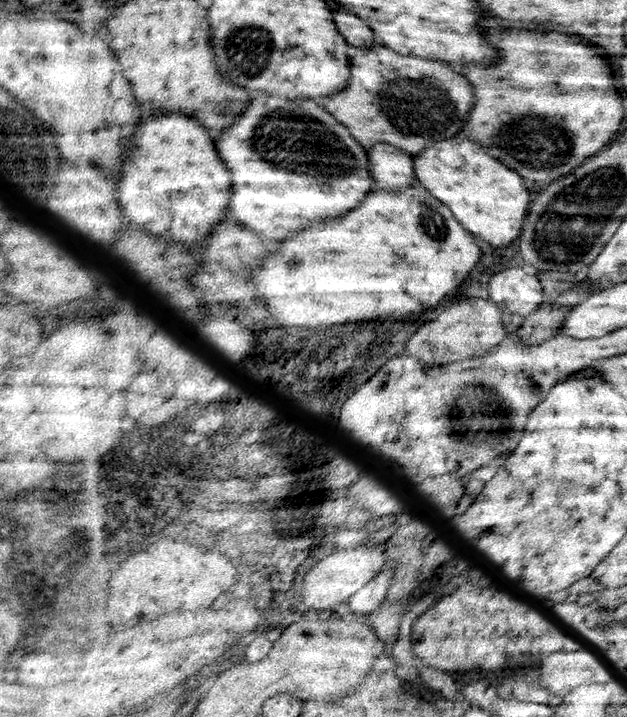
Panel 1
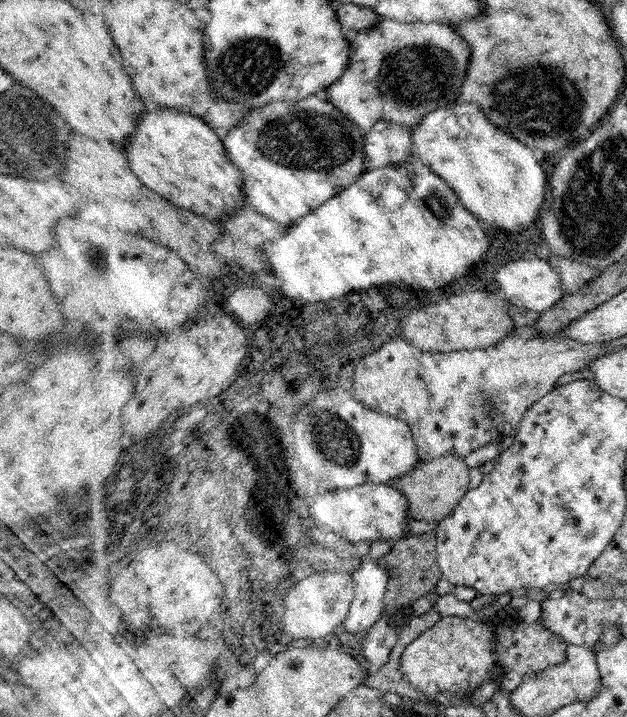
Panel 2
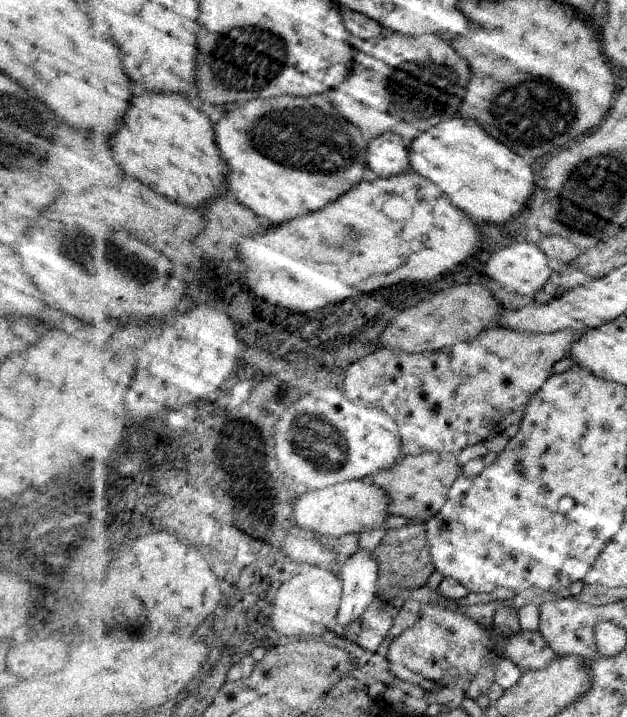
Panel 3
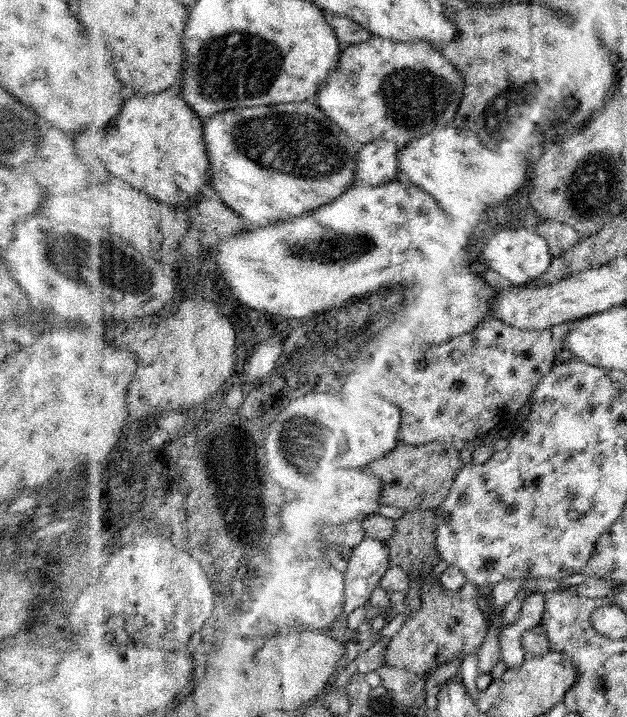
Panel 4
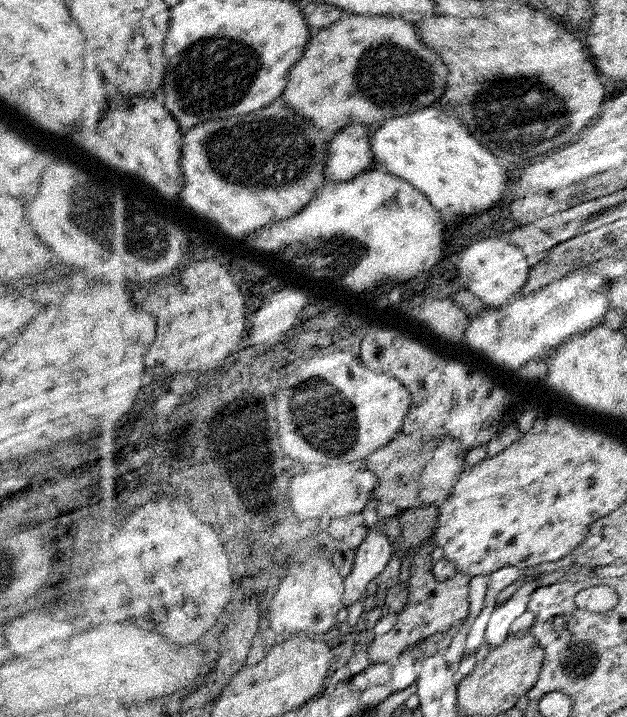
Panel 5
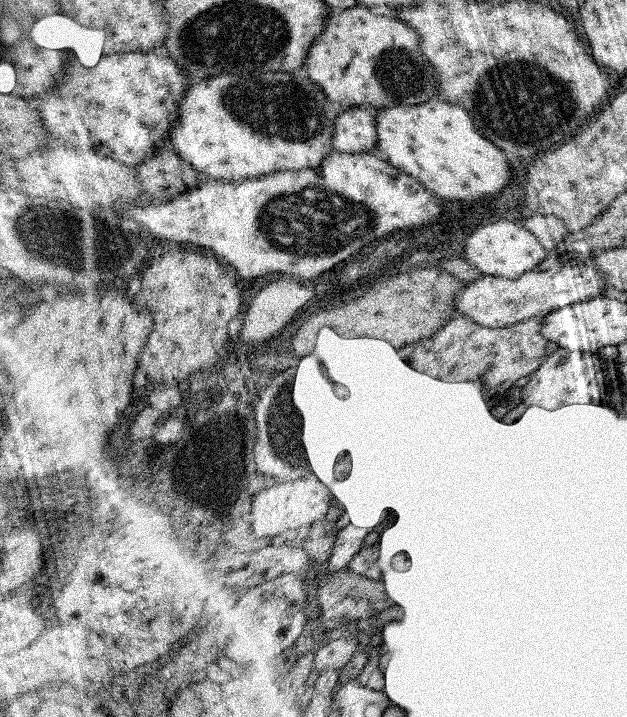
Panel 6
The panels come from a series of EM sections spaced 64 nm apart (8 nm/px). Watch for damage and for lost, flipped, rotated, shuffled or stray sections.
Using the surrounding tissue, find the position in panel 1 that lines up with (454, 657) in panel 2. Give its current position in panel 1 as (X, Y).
(466, 627)

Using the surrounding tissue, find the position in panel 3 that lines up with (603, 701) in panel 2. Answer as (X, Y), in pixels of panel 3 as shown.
(603, 709)

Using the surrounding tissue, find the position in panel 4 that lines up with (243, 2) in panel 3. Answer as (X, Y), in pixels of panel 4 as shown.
(238, 11)

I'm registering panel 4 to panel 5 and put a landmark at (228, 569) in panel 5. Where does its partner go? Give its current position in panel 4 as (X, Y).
(209, 588)

